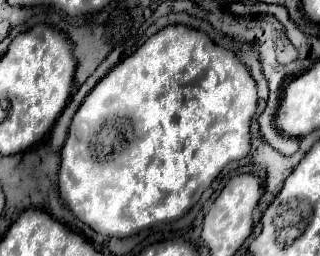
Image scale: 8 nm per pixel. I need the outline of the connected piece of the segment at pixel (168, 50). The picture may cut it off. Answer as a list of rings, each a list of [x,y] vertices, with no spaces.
[[[171,25],[155,35],[151,35],[133,55],[129,55],[125,61],[115,65],[85,97],[85,105],[77,111],[77,117],[73,117],[73,125],[69,127],[69,137],[61,149],[61,167],[59,167],[59,195],[63,203],[73,211],[77,219],[81,219],[85,225],[93,227],[103,237],[131,237],[139,233],[141,229],[147,229],[155,223],[181,219],[203,195],[203,191],[213,183],[213,179],[233,161],[241,161],[249,155],[251,149],[251,119],[257,109],[257,87],[255,79],[251,77],[247,65],[243,63],[239,53],[233,53],[225,47],[215,45],[207,33],[185,27],[185,25]]]

